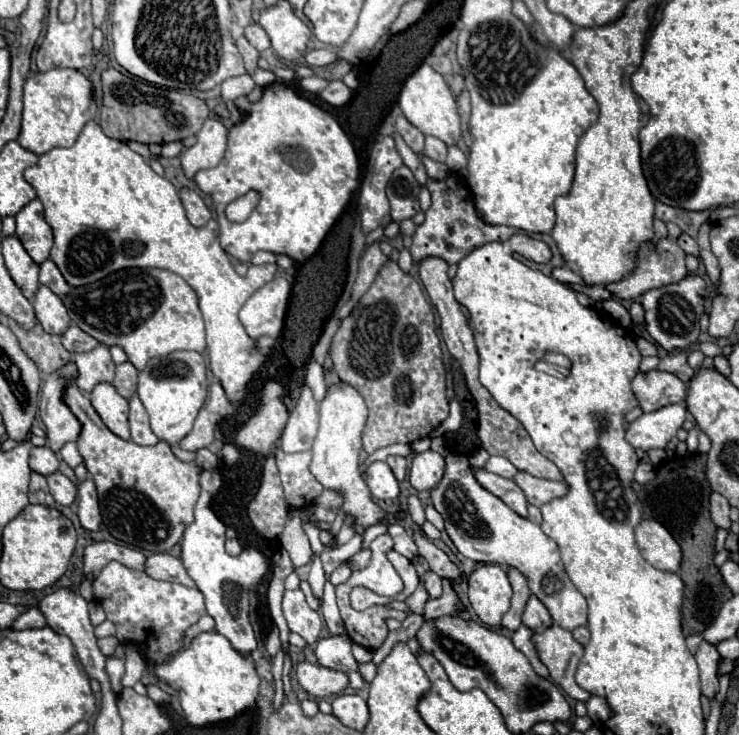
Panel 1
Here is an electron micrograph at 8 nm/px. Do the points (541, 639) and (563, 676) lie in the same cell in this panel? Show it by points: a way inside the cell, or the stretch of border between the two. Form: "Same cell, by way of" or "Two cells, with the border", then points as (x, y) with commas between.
Same cell, by way of (546, 659)

